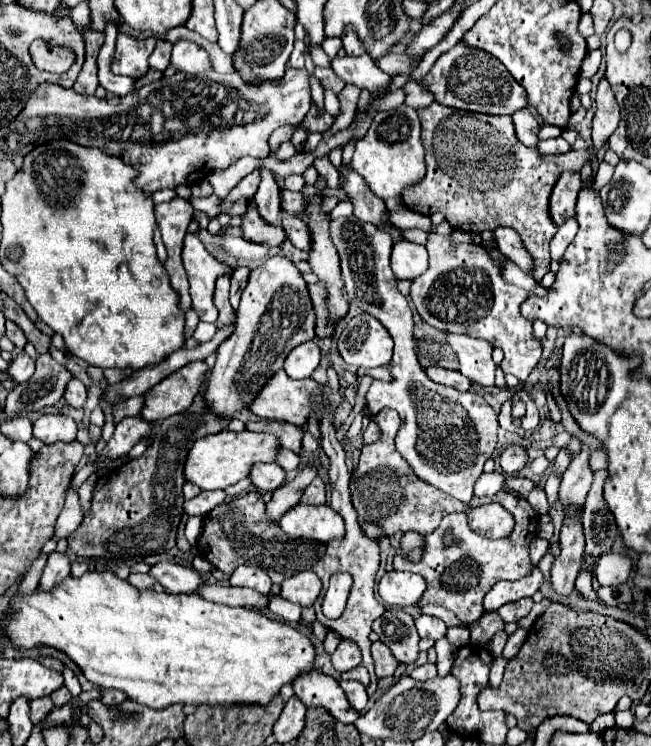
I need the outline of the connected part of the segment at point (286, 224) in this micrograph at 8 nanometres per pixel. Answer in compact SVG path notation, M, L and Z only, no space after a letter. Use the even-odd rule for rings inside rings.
M282 212L282 228L286 232L286 240L292 246L308 252L308 246L310 246L310 242L308 242L308 226L304 226L302 218L296 218L296 216L290 216L290 214Z

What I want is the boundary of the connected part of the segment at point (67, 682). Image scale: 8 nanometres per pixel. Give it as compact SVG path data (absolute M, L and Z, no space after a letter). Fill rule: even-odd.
M67 666L63 668L64 685L70 691L72 698L76 698L81 692L81 686L75 673Z

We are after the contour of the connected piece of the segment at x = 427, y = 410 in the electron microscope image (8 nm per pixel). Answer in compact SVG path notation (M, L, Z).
M350 216L350 218L336 218L336 220L332 220L332 242L336 244L338 254L340 254L342 276L344 276L344 290L346 290L350 302L356 304L360 310L372 314L376 320L380 320L380 322L388 328L390 336L394 338L394 356L392 356L392 360L390 360L390 364L388 364L388 370L390 370L392 380L390 380L390 382L384 382L384 380L374 380L374 382L372 382L372 386L370 386L370 390L368 390L368 408L370 408L370 414L374 416L374 414L378 414L382 408L394 408L394 410L398 412L400 420L402 420L400 430L398 430L398 434L396 434L396 450L398 450L398 452L404 456L404 460L410 464L412 472L416 474L416 478L422 480L422 482L426 482L426 484L430 484L430 486L434 486L434 488L438 488L438 490L442 490L442 492L446 492L446 494L450 494L450 496L454 496L454 498L460 500L460 502L468 502L468 500L474 496L474 494L472 494L472 488L474 488L474 482L478 480L478 476L482 474L484 462L494 454L494 448L496 448L496 432L498 432L498 416L496 416L496 412L488 406L488 402L486 402L482 396L478 396L478 394L474 394L474 392L458 392L456 388L450 388L450 386L442 386L442 384L432 382L432 380L426 376L426 372L422 370L422 366L418 364L418 358L416 358L416 352L414 352L414 334L412 334L412 326L414 326L414 322L412 322L412 310L410 310L410 306L408 306L408 300L398 292L398 288L396 288L396 278L394 278L394 274L392 274L392 268L390 268L390 250L392 250L392 244L394 244L390 232L386 232L386 230L382 230L382 228L378 228L378 226L372 226L370 222L360 222L360 220L354 218L354 216Z

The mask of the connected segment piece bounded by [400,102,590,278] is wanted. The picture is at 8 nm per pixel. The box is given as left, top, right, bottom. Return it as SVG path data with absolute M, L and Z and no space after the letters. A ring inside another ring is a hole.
M432 102L432 106L428 106L428 110L420 110L418 116L422 122L422 144L426 148L428 170L420 182L402 190L402 196L400 196L402 204L408 210L424 214L424 216L430 216L434 212L444 212L450 226L458 228L462 232L494 230L496 226L514 228L520 234L522 246L534 258L532 278L542 278L550 268L548 244L558 230L556 224L552 222L550 214L548 214L548 194L552 192L556 178L564 170L582 170L584 162L590 160L590 150L572 150L566 154L544 156L536 148L528 148L528 146L522 146L518 142L518 138L512 130L512 118L510 116L464 114L460 110L448 110L448 108L440 106L438 102ZM458 170L466 172L462 180L456 176Z

